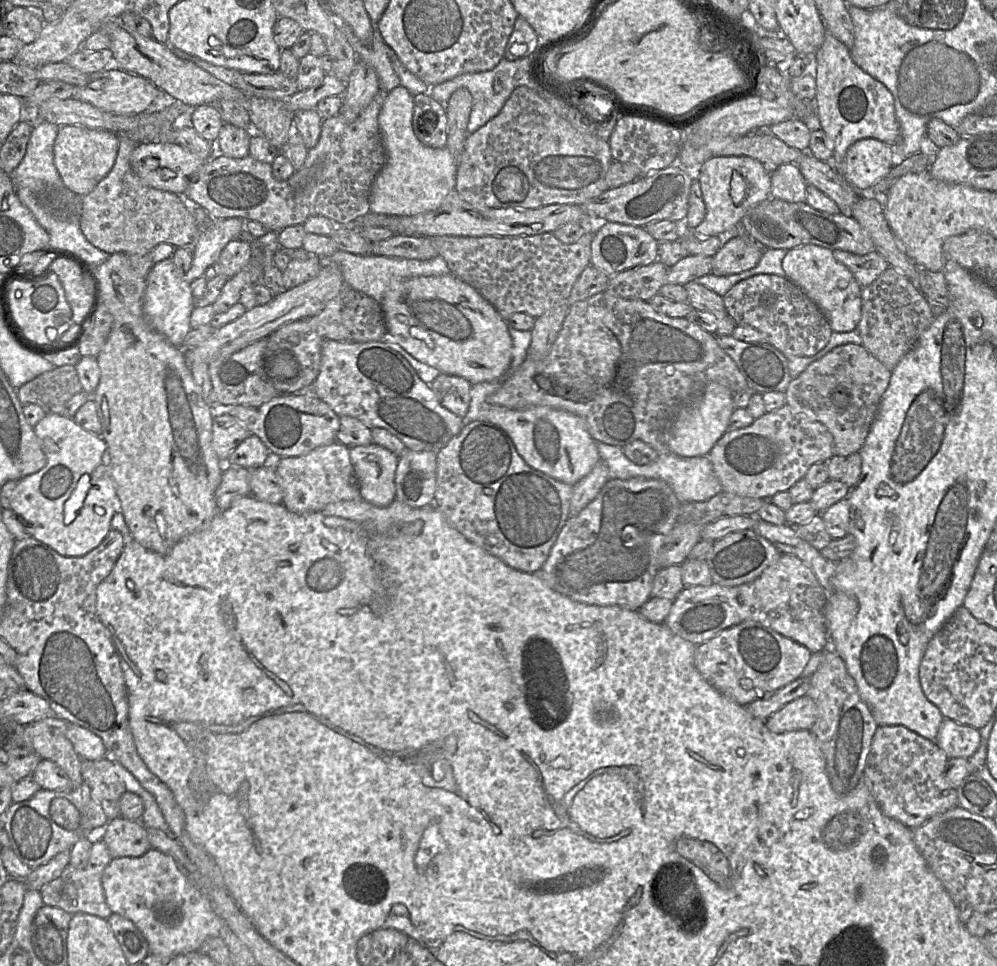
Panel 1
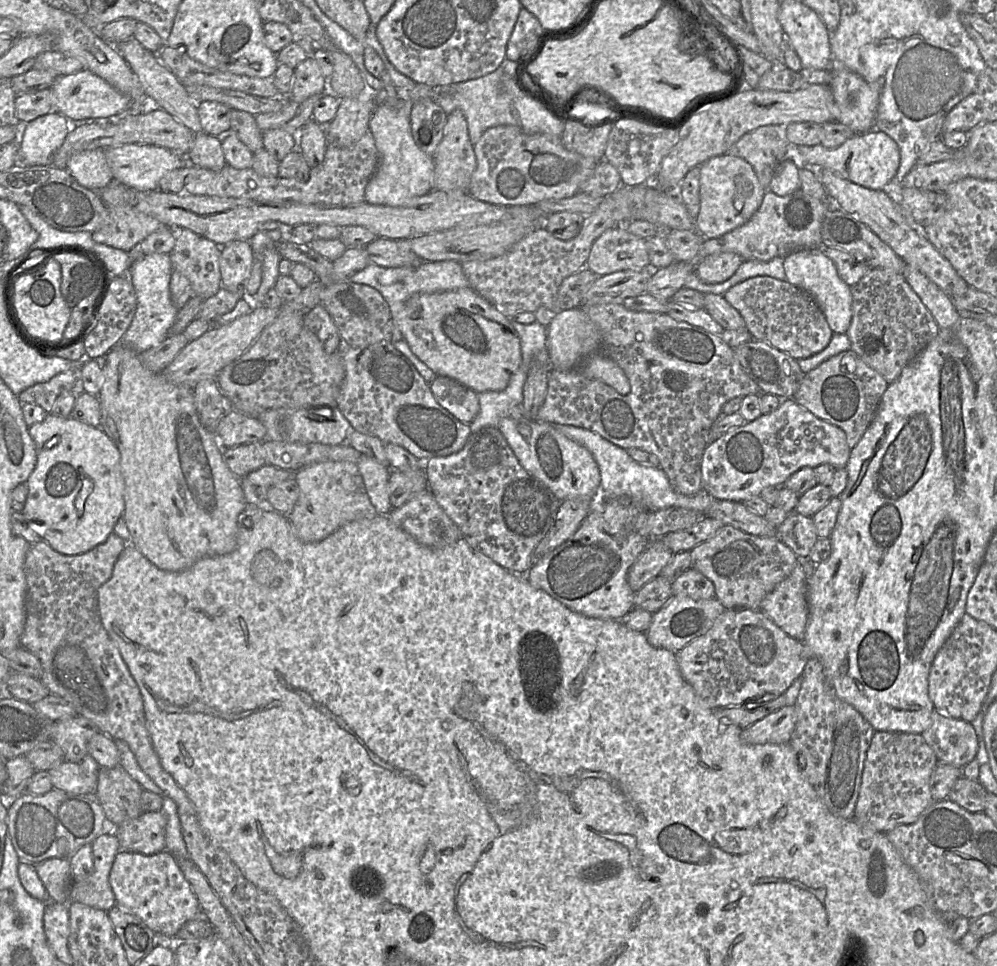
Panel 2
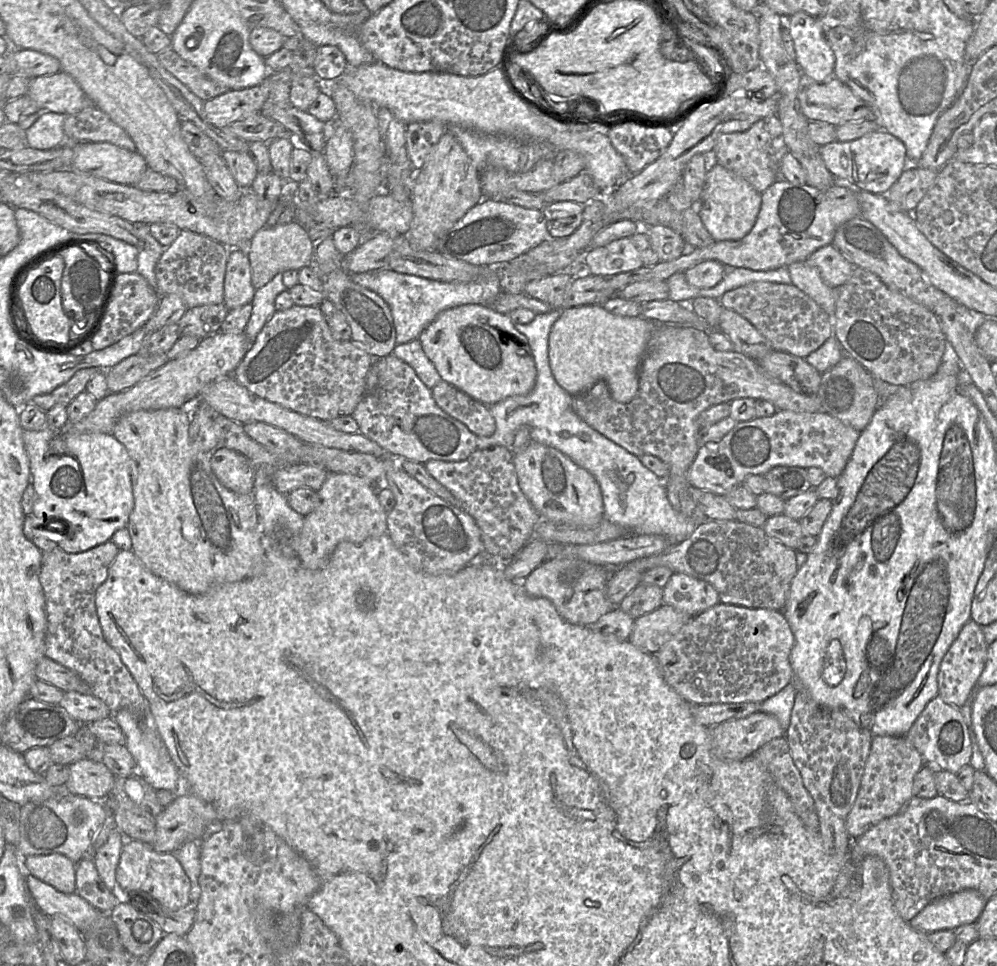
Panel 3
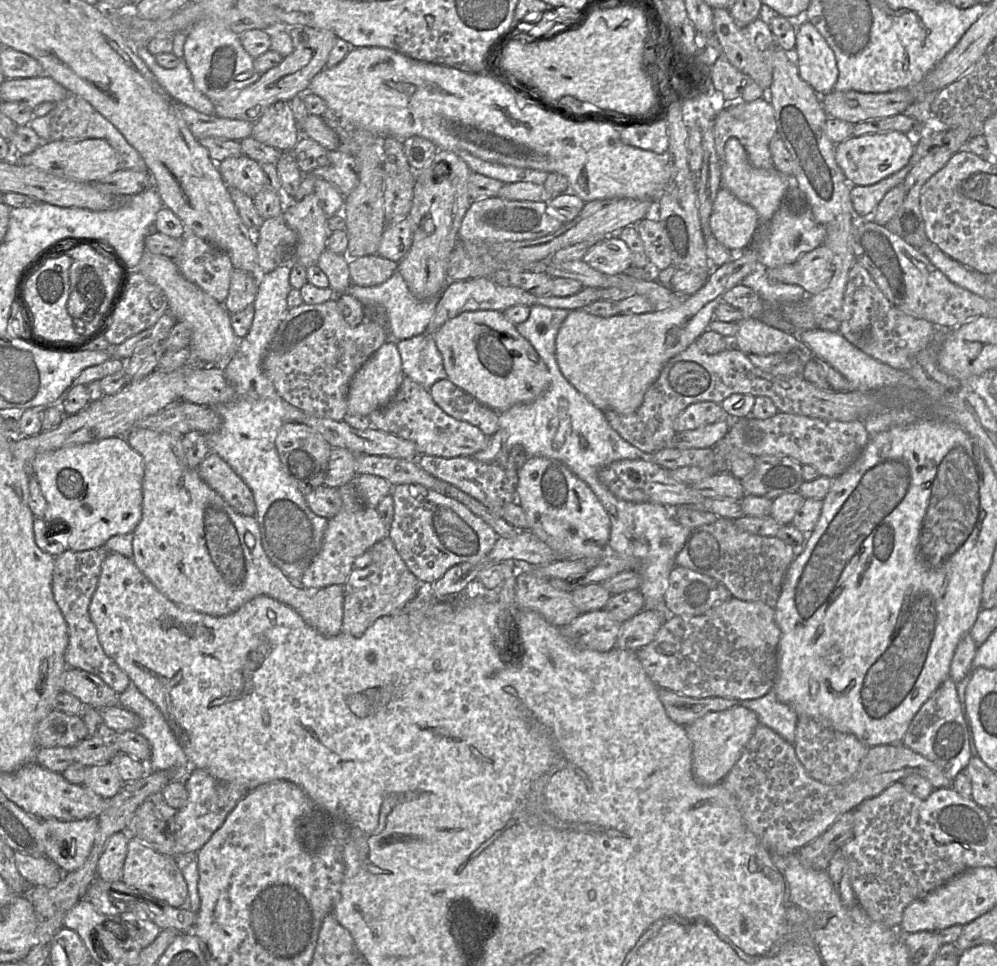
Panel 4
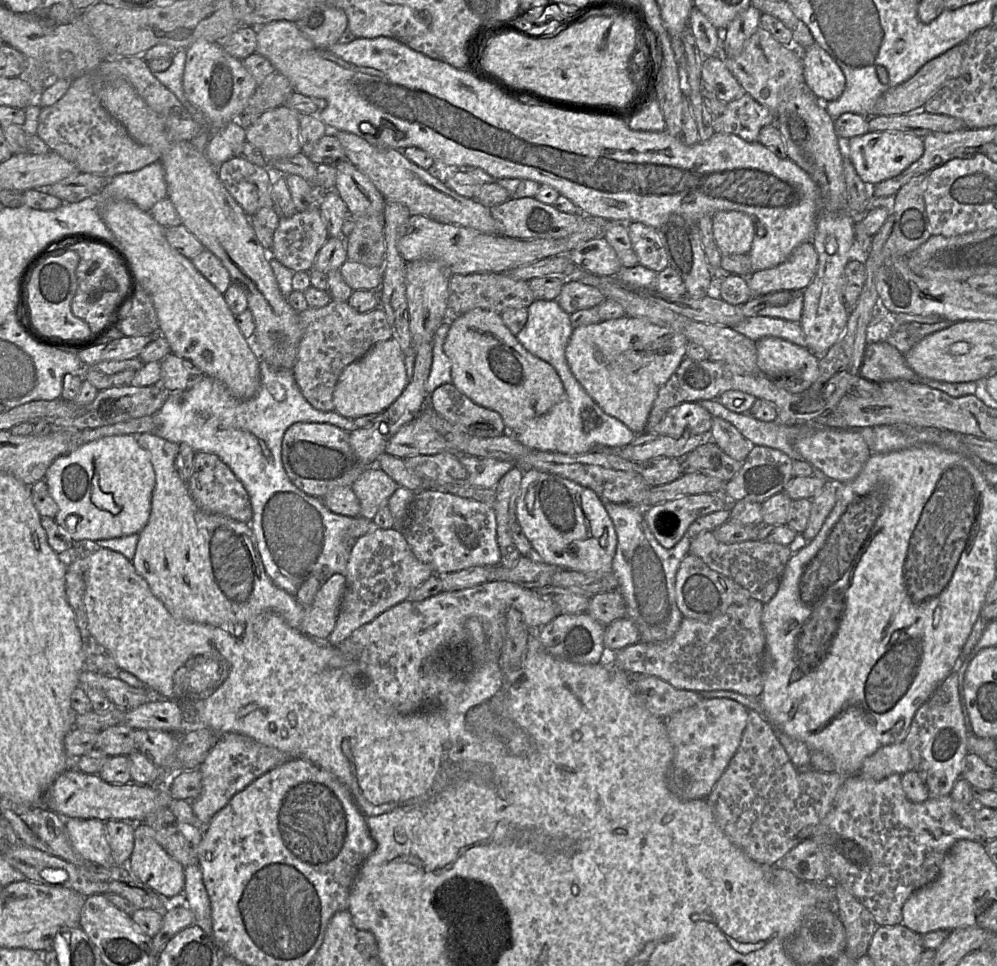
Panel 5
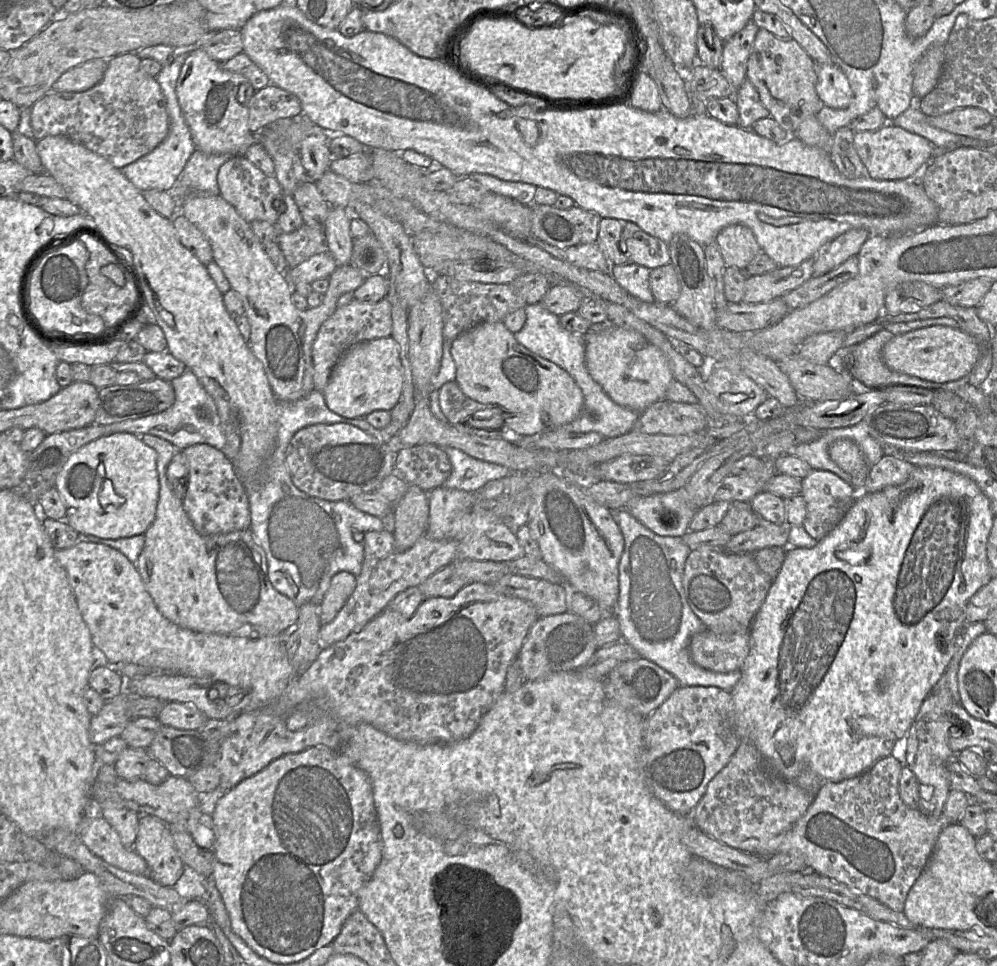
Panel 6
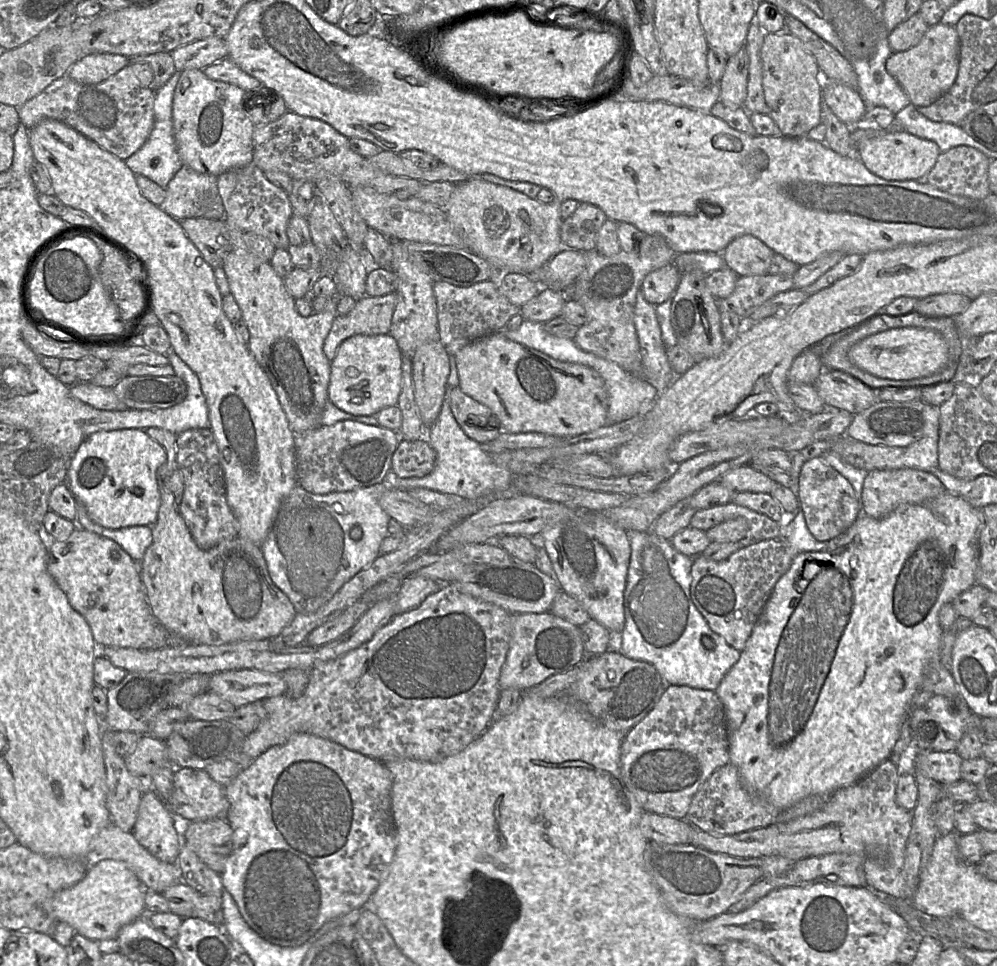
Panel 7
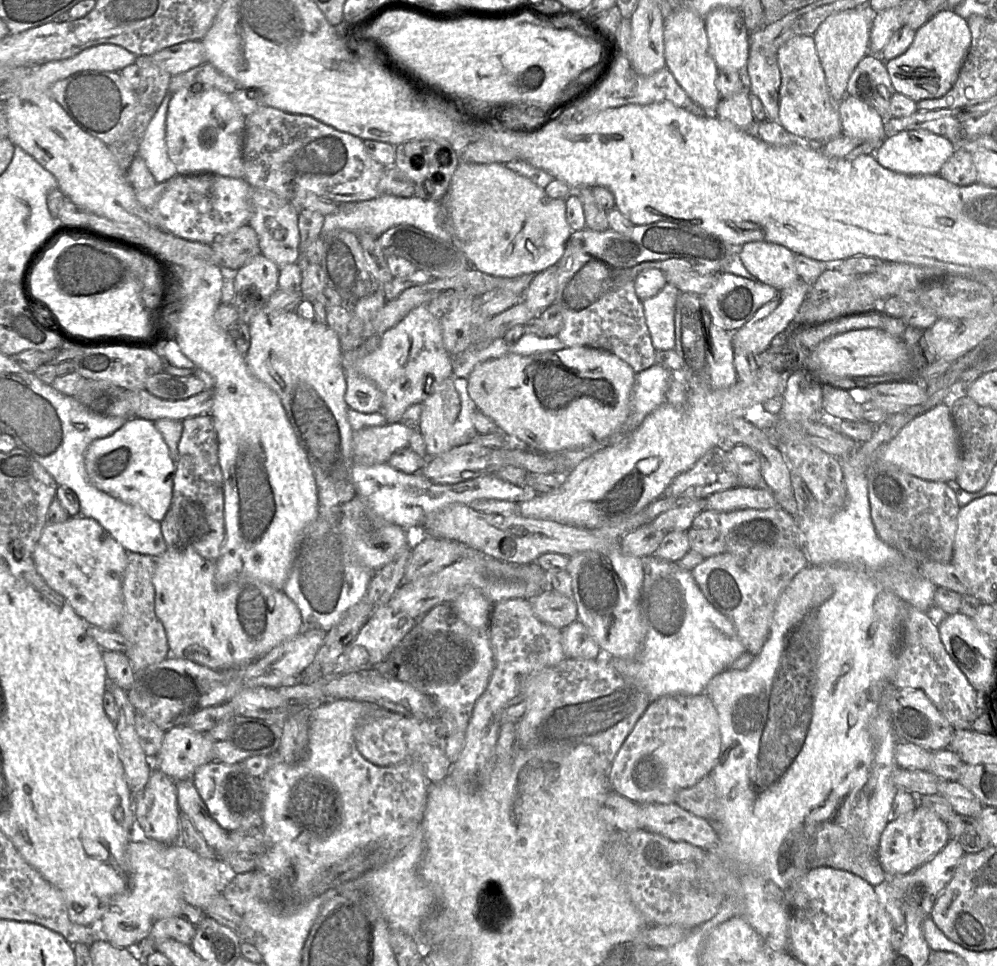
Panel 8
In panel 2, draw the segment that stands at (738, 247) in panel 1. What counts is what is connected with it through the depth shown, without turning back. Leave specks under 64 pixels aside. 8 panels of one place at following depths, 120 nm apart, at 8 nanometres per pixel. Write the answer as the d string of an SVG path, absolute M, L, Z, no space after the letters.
M732 252L714 253L703 258L695 267L698 278L708 284L729 279L744 260Z

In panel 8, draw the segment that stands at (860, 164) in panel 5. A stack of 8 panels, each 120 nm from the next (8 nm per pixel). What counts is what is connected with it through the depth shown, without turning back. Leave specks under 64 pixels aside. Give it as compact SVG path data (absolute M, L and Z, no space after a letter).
M905 130L885 138L875 149L874 156L884 168L911 176L938 175L942 165L957 148L943 136L928 130Z

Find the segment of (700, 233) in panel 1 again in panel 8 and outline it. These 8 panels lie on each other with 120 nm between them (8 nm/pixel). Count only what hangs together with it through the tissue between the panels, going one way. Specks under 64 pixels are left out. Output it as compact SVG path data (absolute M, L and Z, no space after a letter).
M753 241L738 248L737 257L759 282L782 290L799 279L795 254L788 248L770 242Z

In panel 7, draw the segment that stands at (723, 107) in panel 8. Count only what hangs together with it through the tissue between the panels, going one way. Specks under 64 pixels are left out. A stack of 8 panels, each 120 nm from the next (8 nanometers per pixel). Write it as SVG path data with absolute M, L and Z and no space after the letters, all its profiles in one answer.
M745 45L730 56L719 82L719 101L731 109L743 107L747 96L749 57Z

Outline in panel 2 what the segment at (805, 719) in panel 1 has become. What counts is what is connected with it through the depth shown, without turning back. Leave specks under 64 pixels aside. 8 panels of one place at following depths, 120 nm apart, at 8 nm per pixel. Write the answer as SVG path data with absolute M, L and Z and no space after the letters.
M794 705L779 708L752 725L741 729L741 740L746 744L782 744L790 741L797 720Z

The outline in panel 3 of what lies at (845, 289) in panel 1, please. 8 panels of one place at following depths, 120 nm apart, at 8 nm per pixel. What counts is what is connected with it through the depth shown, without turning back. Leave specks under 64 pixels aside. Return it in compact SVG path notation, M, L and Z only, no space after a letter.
M806 261L792 263L787 267L787 270L792 284L813 299L833 318L838 289L826 285L818 270Z

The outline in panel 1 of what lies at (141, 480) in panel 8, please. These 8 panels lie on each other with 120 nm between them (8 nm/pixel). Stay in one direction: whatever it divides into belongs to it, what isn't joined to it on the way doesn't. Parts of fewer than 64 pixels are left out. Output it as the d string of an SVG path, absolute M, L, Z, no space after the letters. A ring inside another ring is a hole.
M46 414L35 426L35 434L47 458L46 465L39 471L18 480L11 495L11 508L27 527L33 538L45 543L63 556L80 557L99 546L111 530L111 519L119 511L119 497L111 475L107 444L101 436L92 434L78 425L73 417L62 414ZM83 474L89 474L91 488L77 513L70 522L65 522L64 505Z

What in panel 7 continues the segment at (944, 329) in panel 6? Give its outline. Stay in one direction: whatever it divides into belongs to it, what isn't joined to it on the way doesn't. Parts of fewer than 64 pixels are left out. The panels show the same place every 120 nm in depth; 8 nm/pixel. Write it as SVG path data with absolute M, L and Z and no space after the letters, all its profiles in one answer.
M889 328L868 336L854 344L848 353L858 368L881 378L910 380L931 376L941 370L950 356L950 349L942 335L922 328Z

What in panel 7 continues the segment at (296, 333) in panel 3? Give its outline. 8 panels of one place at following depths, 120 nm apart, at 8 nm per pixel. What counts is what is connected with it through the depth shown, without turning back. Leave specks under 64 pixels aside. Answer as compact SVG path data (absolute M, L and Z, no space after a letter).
M397 295L363 296L346 315L337 314L325 338L323 352L329 361L336 356L340 345L355 335L389 334Z

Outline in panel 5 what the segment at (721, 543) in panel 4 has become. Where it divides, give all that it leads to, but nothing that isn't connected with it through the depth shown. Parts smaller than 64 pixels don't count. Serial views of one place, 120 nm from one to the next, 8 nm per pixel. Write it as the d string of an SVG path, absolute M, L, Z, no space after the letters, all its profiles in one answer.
M703 531L691 539L689 554L695 555L713 571L731 578L745 588L752 599L767 603L776 594L785 567L792 556L790 548L777 543L749 540L726 544L718 541L713 531Z

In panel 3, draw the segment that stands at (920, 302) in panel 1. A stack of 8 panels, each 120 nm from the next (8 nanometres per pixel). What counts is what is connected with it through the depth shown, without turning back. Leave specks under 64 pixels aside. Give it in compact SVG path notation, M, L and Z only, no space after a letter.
M855 267L848 281L837 290L833 329L844 354L856 359L874 377L898 386L907 386L934 375L946 347L946 337L940 321L931 310L890 289L877 275L861 267Z

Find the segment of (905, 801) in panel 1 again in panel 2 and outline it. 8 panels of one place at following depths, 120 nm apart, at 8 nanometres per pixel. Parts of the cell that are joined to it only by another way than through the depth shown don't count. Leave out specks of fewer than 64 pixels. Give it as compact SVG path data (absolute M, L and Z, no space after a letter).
M875 731L867 750L853 818L883 833L898 825L914 823L934 802L930 778L937 764L934 751L921 734Z

